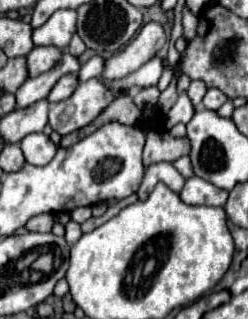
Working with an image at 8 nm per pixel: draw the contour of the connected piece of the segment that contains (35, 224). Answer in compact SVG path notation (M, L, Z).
M58 212L58 214L38 214L34 218L28 220L26 224L26 230L30 232L52 232L52 226L56 222L62 222L62 224L68 224L70 222L70 214L66 212Z

